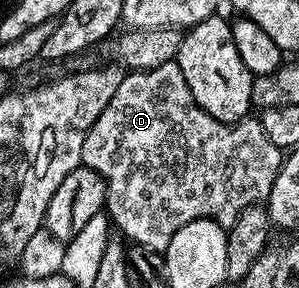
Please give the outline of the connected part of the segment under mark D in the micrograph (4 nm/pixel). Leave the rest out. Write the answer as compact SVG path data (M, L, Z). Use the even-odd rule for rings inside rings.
M174 61L167 65L159 65L159 69L135 71L126 74L122 78L119 89L115 89L115 97L111 97L111 101L107 101L107 109L103 109L103 113L99 113L95 125L91 125L91 129L83 141L81 162L91 170L97 171L108 184L104 210L107 212L112 226L116 230L118 227L122 231L120 234L130 244L137 244L146 247L148 250L164 253L171 241L171 237L175 237L175 233L179 233L179 229L183 229L183 225L187 225L196 219L213 219L220 227L228 229L237 220L239 213L243 213L243 209L258 206L262 201L268 200L271 185L275 185L275 177L279 173L283 162L283 151L282 148L274 145L271 139L267 137L267 133L264 132L256 118L246 117L238 124L230 125L220 123L217 119L213 119L208 113L201 110L201 106L195 101L187 81L179 69L179 65Z

